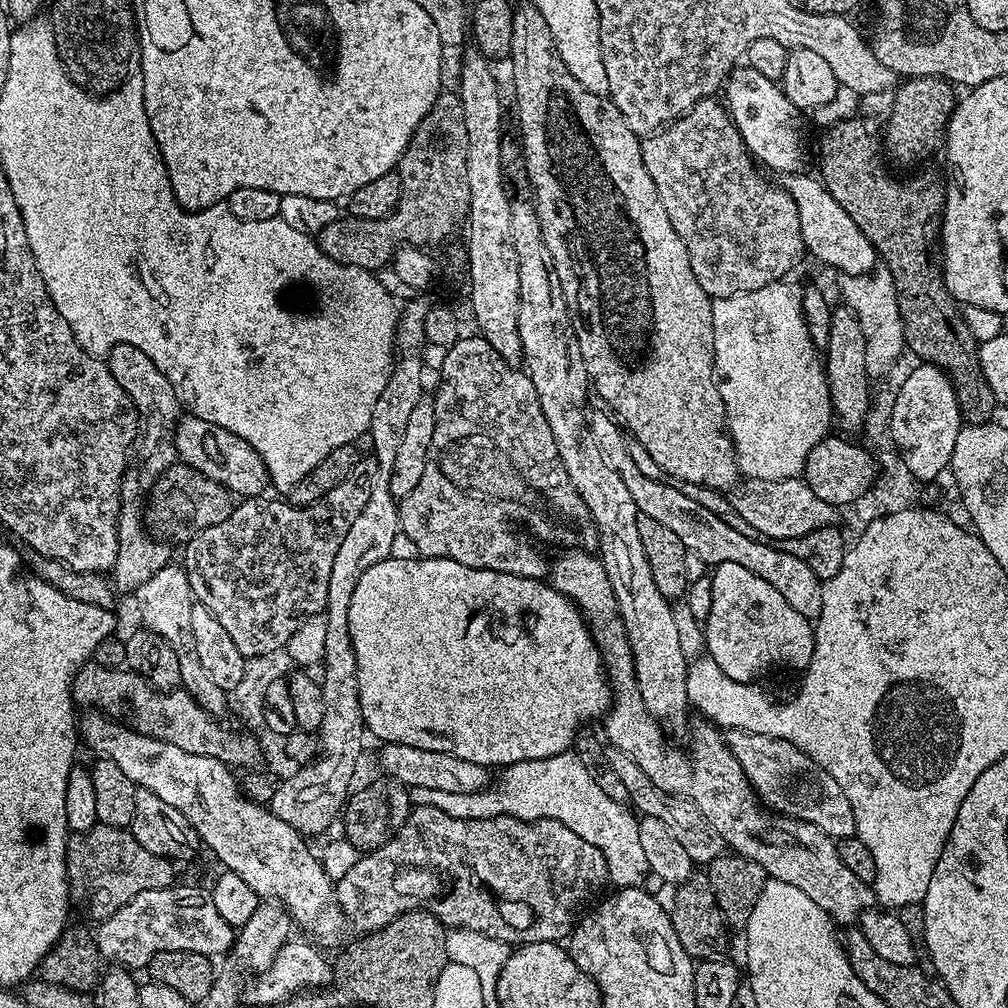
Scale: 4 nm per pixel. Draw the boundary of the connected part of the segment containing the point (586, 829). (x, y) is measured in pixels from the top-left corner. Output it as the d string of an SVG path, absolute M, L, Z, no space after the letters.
M569 750L550 758L509 764L503 769L504 781L500 788L493 787L491 790L470 794L446 792L435 801L436 808L451 812L454 818L463 820L489 820L491 816L516 816L520 820L557 820L574 830L574 834L586 838L590 846L598 846L598 850L602 850L608 867L608 880L616 883L617 889L643 885L643 880L649 879L650 873L642 841L638 839L639 819L631 807L614 802L614 798L610 798L610 794L606 794L602 786L594 782L592 771L574 753Z

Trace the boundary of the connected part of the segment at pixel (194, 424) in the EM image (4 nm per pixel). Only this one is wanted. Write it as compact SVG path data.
M191 414L181 415L176 421L174 446L181 464L189 464L198 474L206 474L214 482L218 482L227 492L236 498L260 498L269 491L270 481L266 462L238 434L230 434L230 430L222 430L222 426L214 426L214 422L206 422L206 418L198 418Z

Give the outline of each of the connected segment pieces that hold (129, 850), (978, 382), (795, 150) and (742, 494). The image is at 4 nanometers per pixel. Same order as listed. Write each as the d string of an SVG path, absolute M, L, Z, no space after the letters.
M97 823L88 832L69 835L66 846L66 870L68 891L73 905L81 904L96 922L110 918L130 898L142 894L142 890L171 888L177 883L177 865L158 854L150 854L127 828L115 828Z
M860 119L843 120L819 133L819 179L834 198L834 202L838 202L838 206L842 206L842 210L846 210L850 218L854 218L862 234L866 234L866 238L876 247L876 255L882 258L883 267L890 270L892 282L896 286L898 310L904 323L907 351L912 351L917 356L917 361L944 369L944 373L950 378L950 386L954 386L960 419L965 425L989 423L995 417L992 415L998 409L998 401L994 390L990 390L990 382L986 382L986 374L982 374L980 345L966 327L961 305L957 304L944 285L944 266L938 245L940 221L944 214L945 181L941 177L939 180L932 172L920 172L909 180L899 180L898 177L891 176L888 173L889 165L882 155L882 140L877 129L875 132L866 121Z
M733 67L722 88L723 99L753 161L760 166L765 164L772 172L796 174L804 164L804 140L800 137L802 112L792 105L790 98L786 98L783 87L772 80L775 79L771 75L758 74L753 68Z
M745 479L742 486L735 489L731 497L734 510L760 532L761 537L772 542L802 538L819 528L826 528L837 523L837 505L822 502L814 490L804 483L803 479L794 480L749 480Z

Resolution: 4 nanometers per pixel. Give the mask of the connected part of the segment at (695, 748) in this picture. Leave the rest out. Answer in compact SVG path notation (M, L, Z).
M564 550L561 552L564 553L556 561L554 559L551 561L550 583L554 590L558 590L580 609L585 622L588 623L588 631L592 634L596 649L604 660L614 701L608 708L606 717L602 722L604 732L609 740L607 743L620 752L626 753L628 757L634 758L635 762L642 768L643 773L658 789L668 795L683 796L684 799L692 801L710 826L714 826L714 830L718 830L718 834L724 839L725 845L735 855L750 858L750 862L758 862L758 866L762 866L762 870L766 870L766 874L771 879L787 882L790 886L798 886L798 890L802 890L802 894L806 894L806 898L810 902L814 902L817 909L825 912L837 925L848 926L859 921L863 912L877 903L875 891L869 884L862 882L862 878L857 878L847 866L842 866L842 858L838 858L838 850L836 849L837 841L822 830L818 830L818 826L805 820L793 820L791 816L783 814L773 818L765 811L756 791L752 789L751 782L746 778L738 758L734 758L734 754L729 750L727 739L722 735L721 729L710 722L700 722L704 724L697 727L695 725L690 732L690 737L692 736L690 756L680 750L671 751L668 748L667 742L669 743L669 741L663 728L653 719L642 702L642 694L636 681L636 666L632 657L632 647L616 605L614 590L610 586L610 578L604 569L604 561L600 559L599 555L588 550Z

